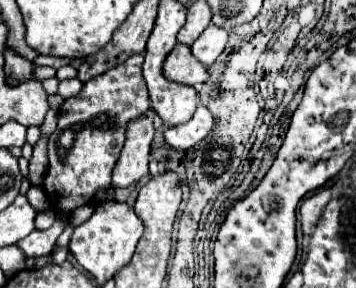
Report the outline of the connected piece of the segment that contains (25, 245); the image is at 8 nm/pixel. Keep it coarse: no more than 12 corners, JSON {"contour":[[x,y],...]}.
{"contour":[[58,215],[46,231],[34,229],[16,245],[26,257],[54,249],[68,219]]}

